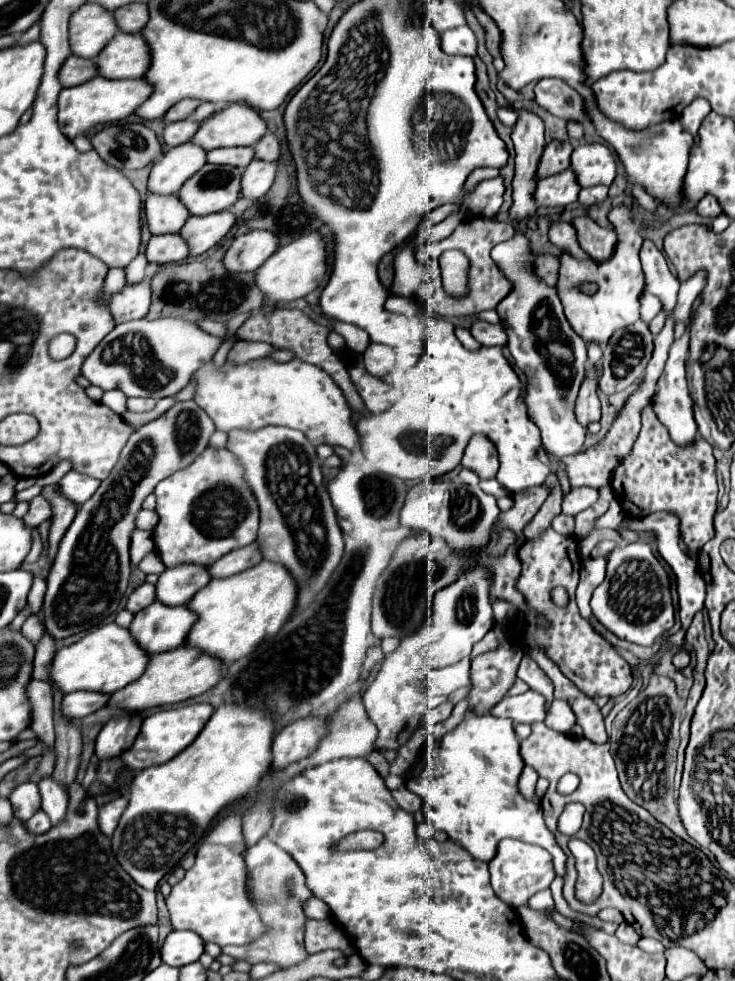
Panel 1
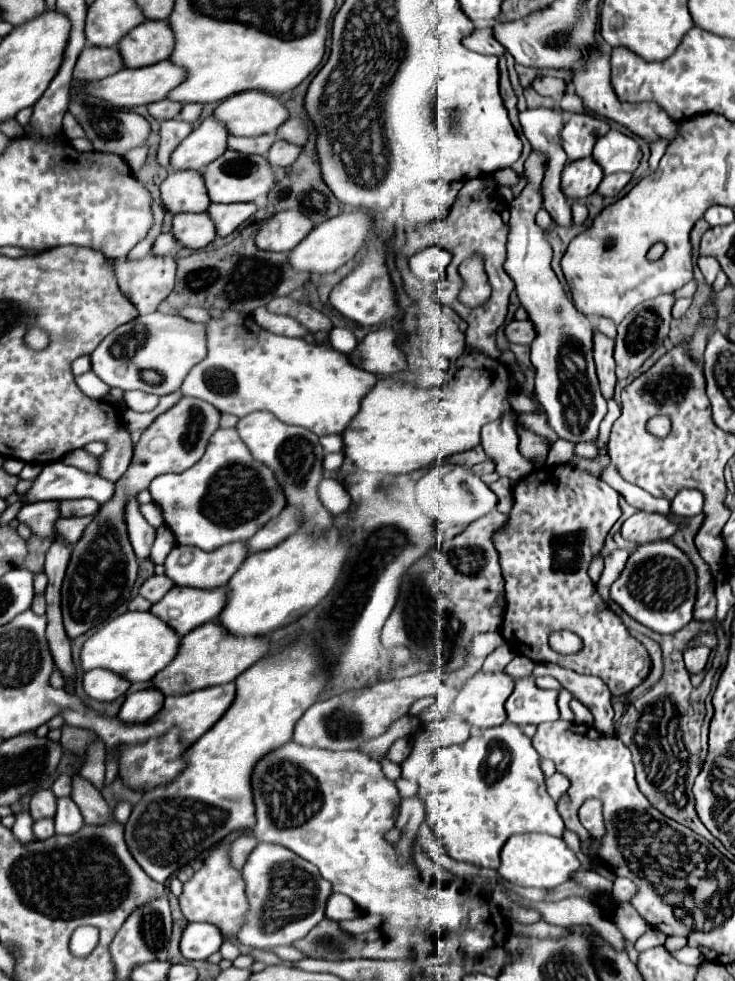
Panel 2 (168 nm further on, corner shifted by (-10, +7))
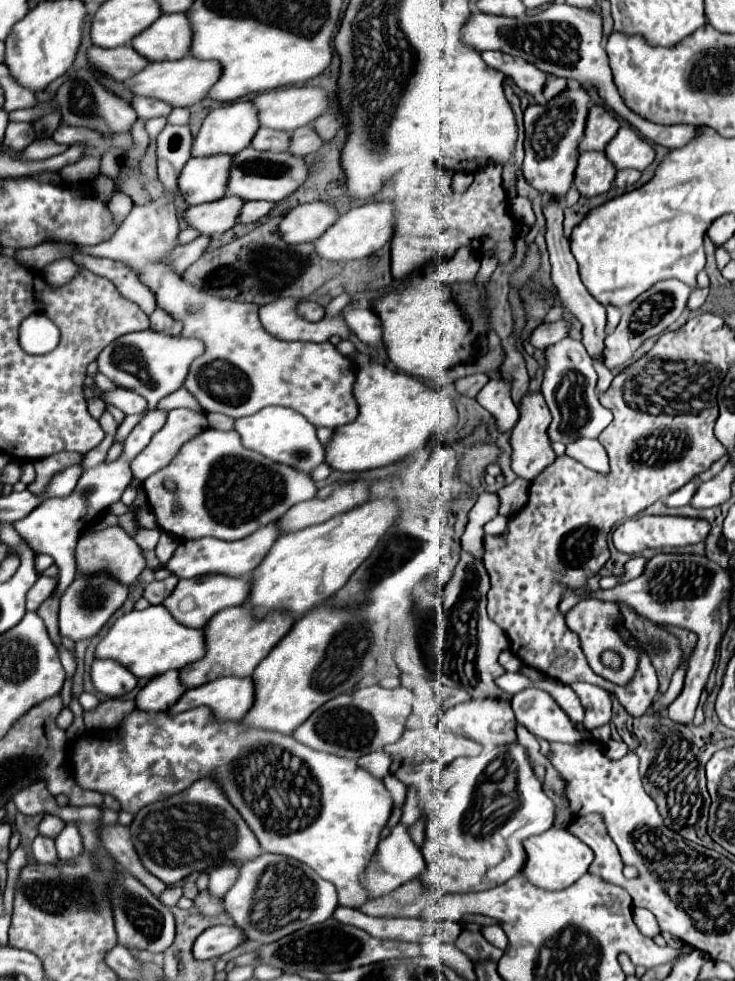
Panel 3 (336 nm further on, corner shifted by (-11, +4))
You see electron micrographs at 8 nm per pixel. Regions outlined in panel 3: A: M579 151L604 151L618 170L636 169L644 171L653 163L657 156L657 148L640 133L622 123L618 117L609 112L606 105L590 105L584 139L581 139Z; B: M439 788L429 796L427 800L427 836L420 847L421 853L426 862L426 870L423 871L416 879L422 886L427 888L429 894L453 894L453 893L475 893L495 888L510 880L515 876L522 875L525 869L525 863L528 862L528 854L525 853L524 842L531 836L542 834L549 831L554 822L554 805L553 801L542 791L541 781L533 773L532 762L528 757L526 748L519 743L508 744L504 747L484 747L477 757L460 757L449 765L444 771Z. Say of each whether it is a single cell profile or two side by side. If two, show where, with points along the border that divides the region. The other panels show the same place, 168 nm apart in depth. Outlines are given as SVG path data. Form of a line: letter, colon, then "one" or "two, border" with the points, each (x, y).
A: two, border (621, 122), (616, 133), (606, 144), (604, 151)
B: one

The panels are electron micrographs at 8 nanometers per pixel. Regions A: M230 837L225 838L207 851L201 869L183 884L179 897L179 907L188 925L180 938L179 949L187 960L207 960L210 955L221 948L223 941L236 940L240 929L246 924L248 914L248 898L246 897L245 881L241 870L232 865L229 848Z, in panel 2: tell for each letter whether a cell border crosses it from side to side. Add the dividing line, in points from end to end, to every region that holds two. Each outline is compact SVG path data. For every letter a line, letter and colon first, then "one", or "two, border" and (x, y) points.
A: two, border (189, 922), (200, 921), (213, 924), (225, 938)

